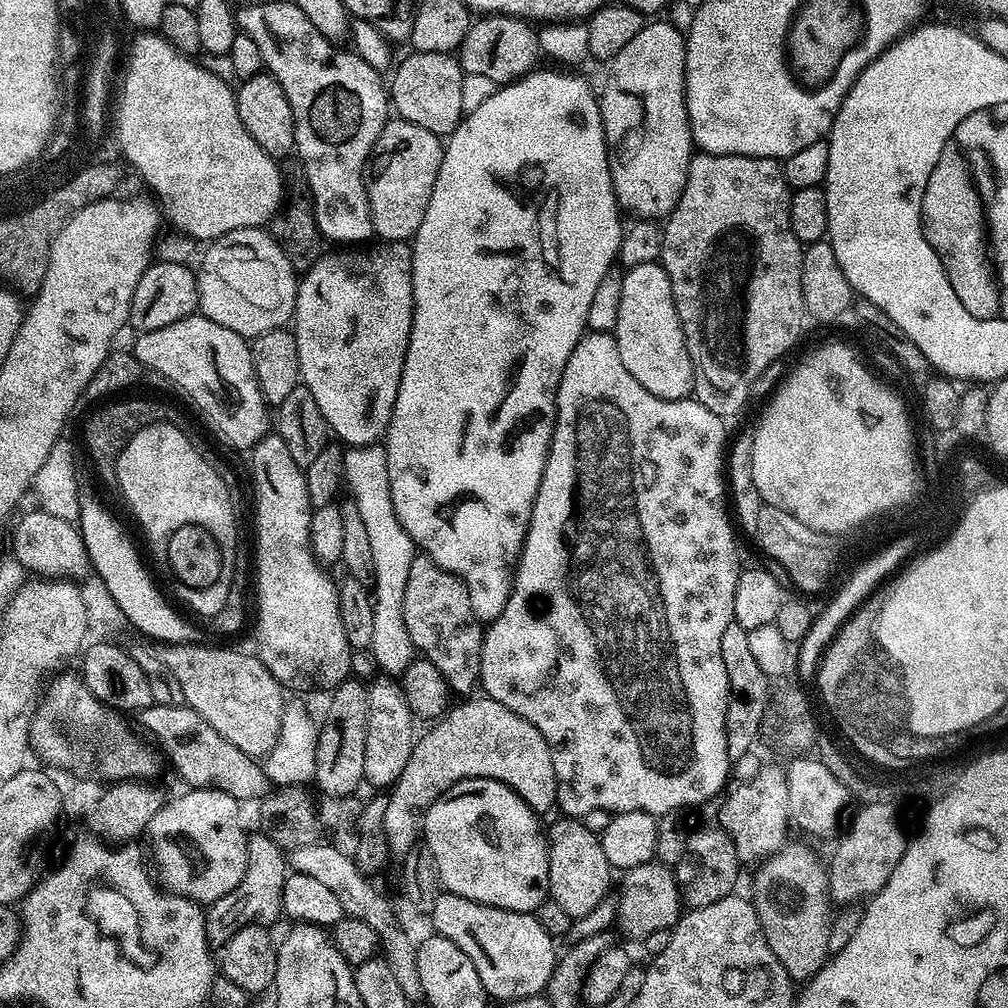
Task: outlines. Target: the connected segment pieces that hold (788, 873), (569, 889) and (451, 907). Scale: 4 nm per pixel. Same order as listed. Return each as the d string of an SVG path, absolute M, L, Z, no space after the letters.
M785 846L756 870L750 899L756 906L766 942L770 942L770 950L774 950L778 962L782 962L793 981L807 982L818 974L830 956L827 950L830 897L825 865L820 865L815 856L804 848Z
M562 818L556 825L549 827L546 832L548 842L548 895L566 914L573 918L589 914L604 896L609 895L614 869L612 863L602 851L599 835L584 825L580 818Z
M441 891L430 909L435 935L450 938L478 970L482 986L489 997L500 1002L539 996L545 991L558 959L554 937L542 930L542 922L530 912L515 912L486 906L470 898Z

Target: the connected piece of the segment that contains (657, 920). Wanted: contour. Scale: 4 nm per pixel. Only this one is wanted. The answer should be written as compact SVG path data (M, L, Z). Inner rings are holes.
M653 862L629 868L623 876L624 886L618 890L620 906L617 910L616 924L619 931L624 931L636 942L642 942L658 930L675 928L682 915L682 897L675 871L667 864Z

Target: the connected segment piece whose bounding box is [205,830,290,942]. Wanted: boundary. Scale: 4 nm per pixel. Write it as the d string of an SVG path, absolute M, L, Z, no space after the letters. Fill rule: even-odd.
M256 830L256 833L253 831L248 838L246 874L242 874L242 882L238 882L238 886L234 886L230 894L218 898L207 909L205 922L209 941L226 941L250 923L272 926L276 919L281 919L284 910L282 902L284 877L289 868L285 849L277 846L271 838L264 835L263 831Z

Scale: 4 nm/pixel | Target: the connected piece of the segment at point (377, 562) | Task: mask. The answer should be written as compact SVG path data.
M383 443L362 444L352 446L344 452L344 475L342 477L346 488L349 488L351 499L356 501L359 512L362 514L362 523L366 526L368 537L370 537L370 546L374 554L374 574L372 580L376 584L374 588L374 626L393 629L404 626L404 607L402 598L406 598L406 578L410 578L410 562L418 555L418 549L412 543L410 534L398 520L398 514L394 512L394 502L390 494L390 474L388 473L388 455L384 449Z

